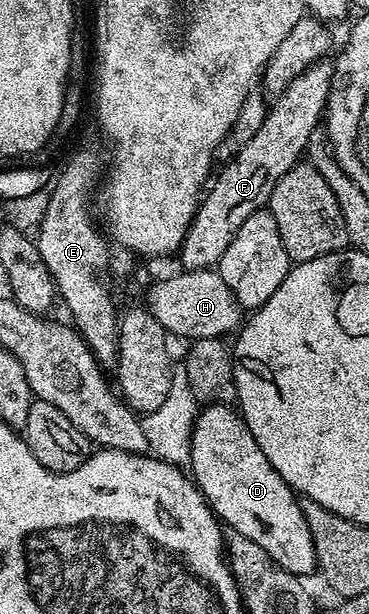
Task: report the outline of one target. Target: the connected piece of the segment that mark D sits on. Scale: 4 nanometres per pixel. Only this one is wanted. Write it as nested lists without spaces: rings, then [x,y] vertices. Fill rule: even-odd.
[[[212,403],[202,408],[203,412],[195,415],[195,428],[191,434],[191,465],[190,474],[195,480],[199,492],[207,498],[207,504],[216,516],[230,530],[241,533],[246,539],[251,539],[281,569],[300,577],[307,577],[310,571],[316,570],[315,546],[313,533],[309,531],[309,521],[305,521],[305,513],[301,509],[296,492],[292,491],[288,483],[269,465],[269,457],[261,453],[261,445],[249,433],[247,422],[234,406],[226,403]]]

